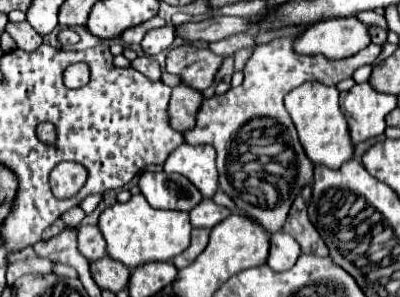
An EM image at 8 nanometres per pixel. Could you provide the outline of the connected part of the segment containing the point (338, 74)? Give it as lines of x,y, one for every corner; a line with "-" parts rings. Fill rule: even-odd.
240,33
211,43
209,48
225,58
233,56
241,48
253,48
253,55
245,65
245,81
225,95
213,95
205,99
197,113
197,125
183,133
183,139
189,145
215,147
221,191
227,193
239,209
257,219
269,233
281,231
293,199
313,179
313,163
299,145
295,125
283,105
285,93
297,85
303,85
305,81
337,85
339,81
349,79
357,67
373,65
381,53
381,45
367,45
353,57
329,61
323,55
297,55
293,51
293,41
295,37
283,37
257,46
250,33
-
267,121
275,121
279,131
269,135
-
275,147
283,147
283,151
273,153

